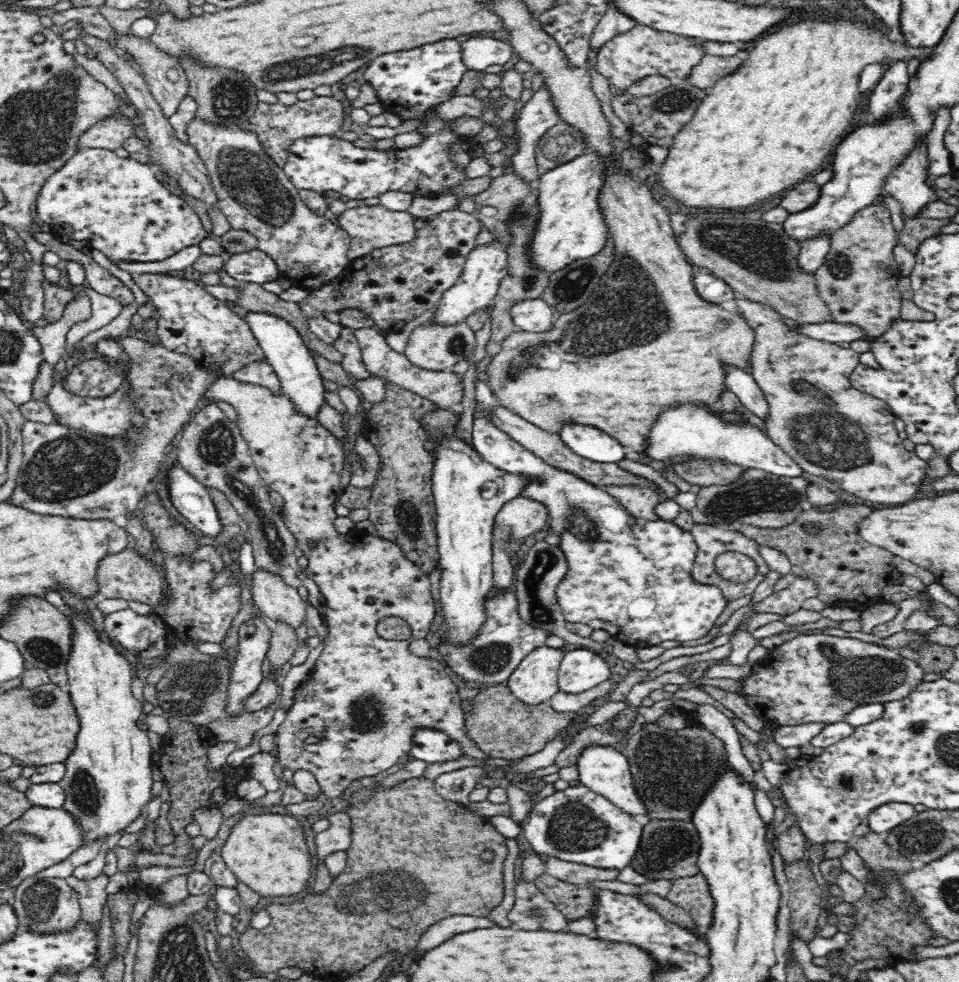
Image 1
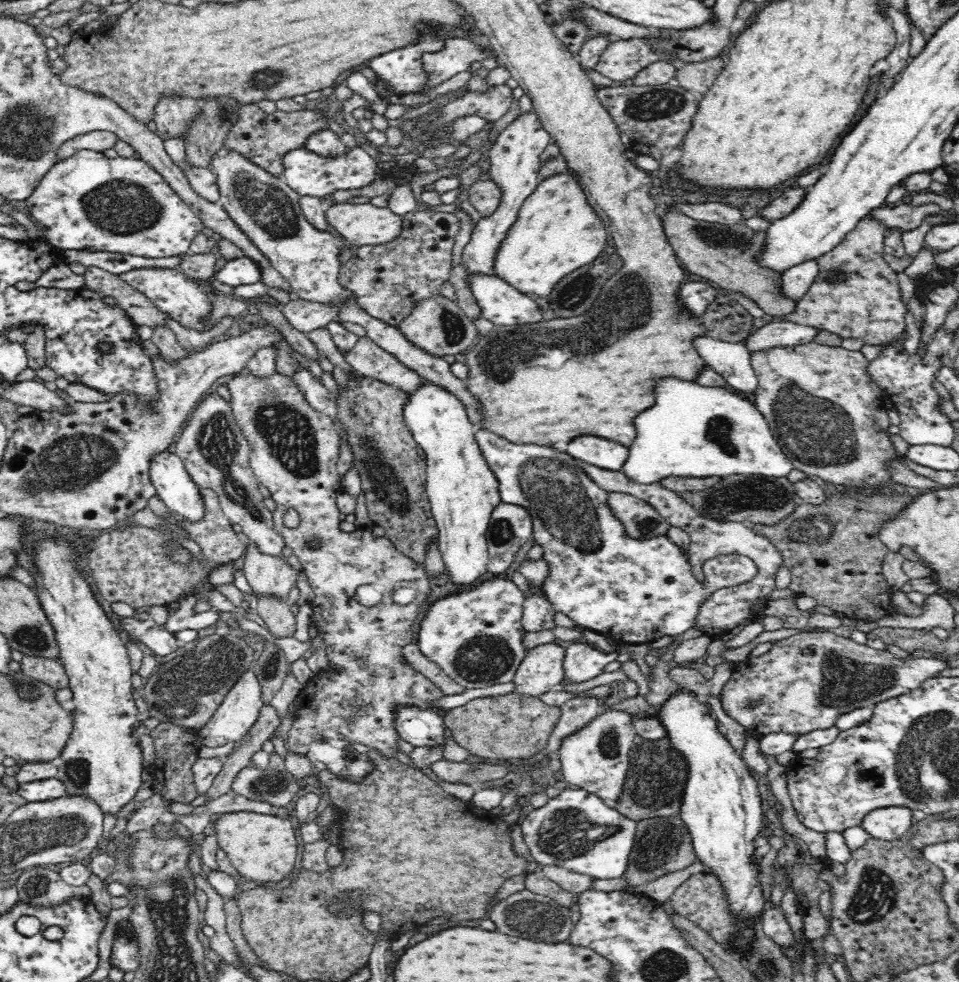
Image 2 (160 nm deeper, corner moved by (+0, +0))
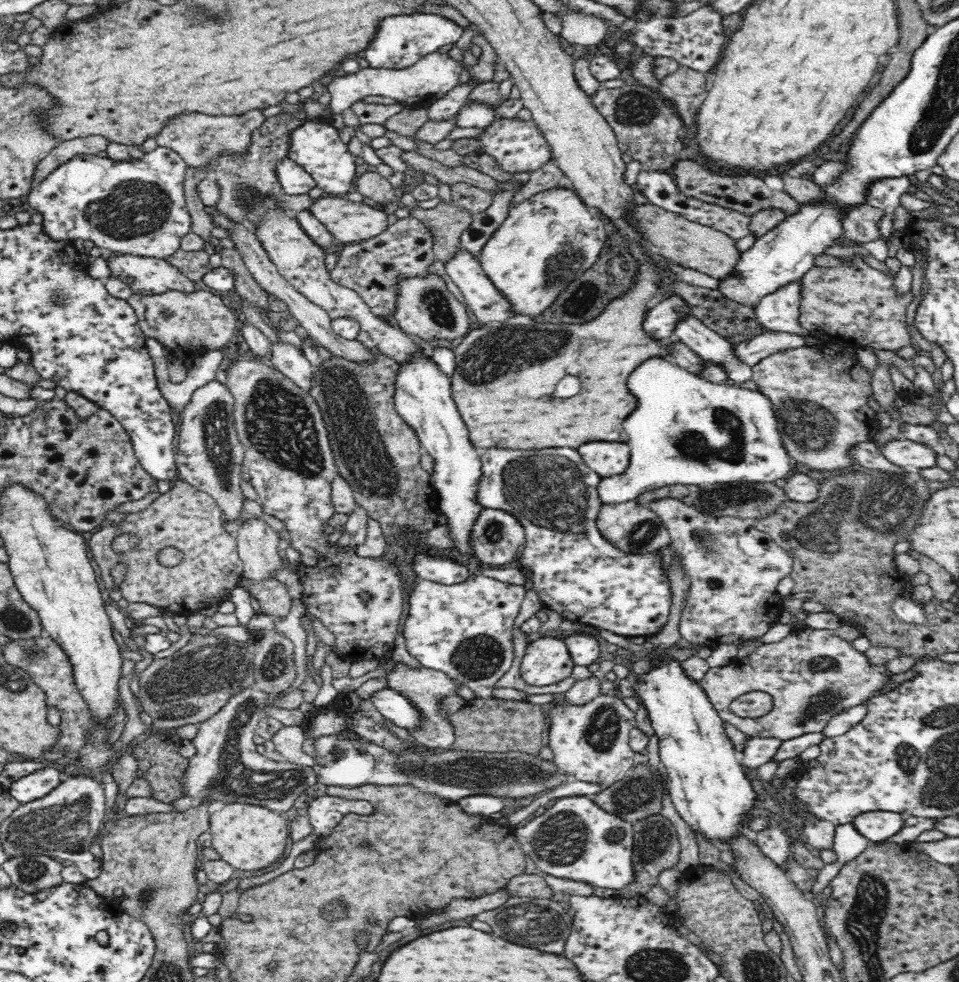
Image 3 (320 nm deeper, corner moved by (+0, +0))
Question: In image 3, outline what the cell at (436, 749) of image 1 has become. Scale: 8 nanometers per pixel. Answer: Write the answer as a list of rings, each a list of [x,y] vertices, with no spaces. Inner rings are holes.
[[[384,688],[372,693],[369,698],[381,712],[383,718],[402,728],[416,728],[420,724],[420,713],[412,703],[394,689]]]

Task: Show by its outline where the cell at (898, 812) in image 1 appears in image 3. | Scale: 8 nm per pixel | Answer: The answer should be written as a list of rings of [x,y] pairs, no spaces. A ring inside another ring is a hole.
[[[872,811],[859,814],[852,820],[852,824],[871,844],[877,844],[880,840],[894,836],[904,827],[904,818],[905,816],[900,813]]]

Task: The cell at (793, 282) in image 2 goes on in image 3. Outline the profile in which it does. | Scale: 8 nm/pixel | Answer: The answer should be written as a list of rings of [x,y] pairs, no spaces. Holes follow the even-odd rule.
[[[792,282],[780,287],[776,292],[763,296],[755,308],[756,321],[770,333],[790,333],[805,337],[809,334],[799,321],[800,282]]]

